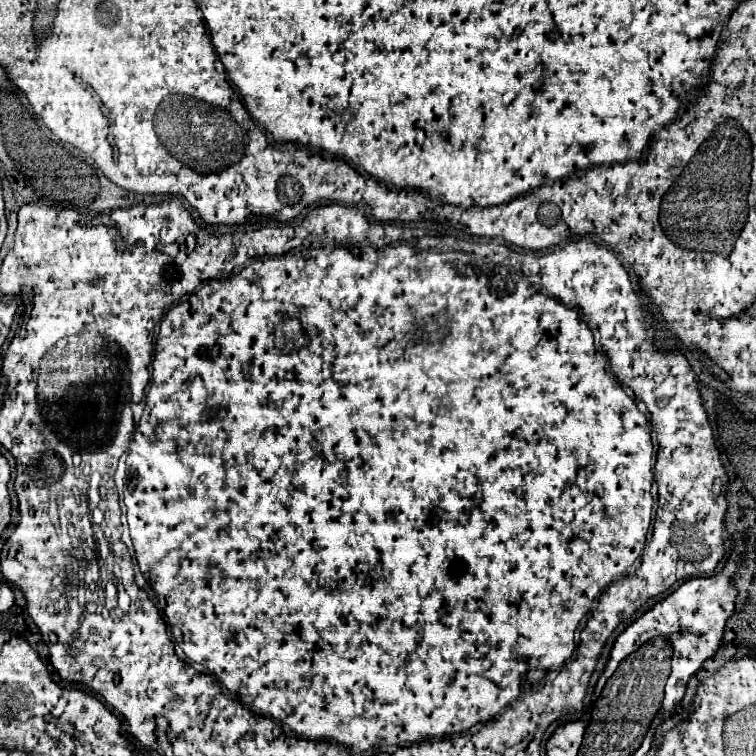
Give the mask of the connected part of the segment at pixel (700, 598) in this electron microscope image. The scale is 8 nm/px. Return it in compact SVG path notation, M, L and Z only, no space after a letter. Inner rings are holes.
M736 535L734 541L736 541L734 553L730 555L728 565L720 573L706 577L706 579L690 579L690 581L682 583L674 593L670 593L666 599L656 603L650 611L646 611L642 617L638 617L622 633L622 635L638 635L640 641L636 641L636 643L640 643L640 645L644 641L650 641L656 635L668 637L668 641L672 645L672 673L668 677L666 697L664 697L664 705L662 705L662 711L666 711L666 713L672 713L680 705L690 677L702 667L702 663L706 659L710 659L716 653L720 639L722 639L726 619L734 611L736 589L730 585L730 577L734 575L734 571L738 567L738 541L742 541L742 537Z

